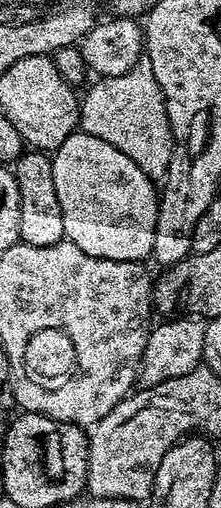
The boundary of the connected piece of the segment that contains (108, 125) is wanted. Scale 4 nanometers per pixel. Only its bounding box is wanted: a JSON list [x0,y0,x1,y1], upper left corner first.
[80,57,174,180]

